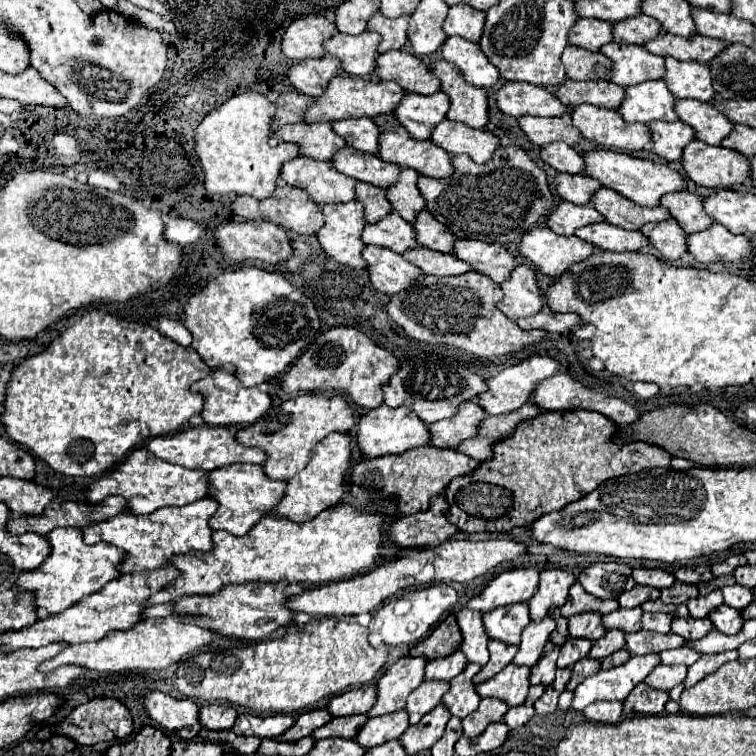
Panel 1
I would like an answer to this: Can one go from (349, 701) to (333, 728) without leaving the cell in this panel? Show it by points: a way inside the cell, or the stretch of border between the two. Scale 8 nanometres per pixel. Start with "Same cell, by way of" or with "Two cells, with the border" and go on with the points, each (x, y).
Two cells, with the border (332, 718), (366, 714)

